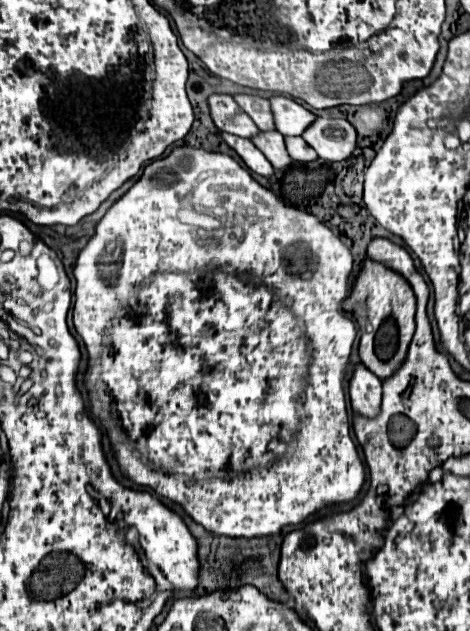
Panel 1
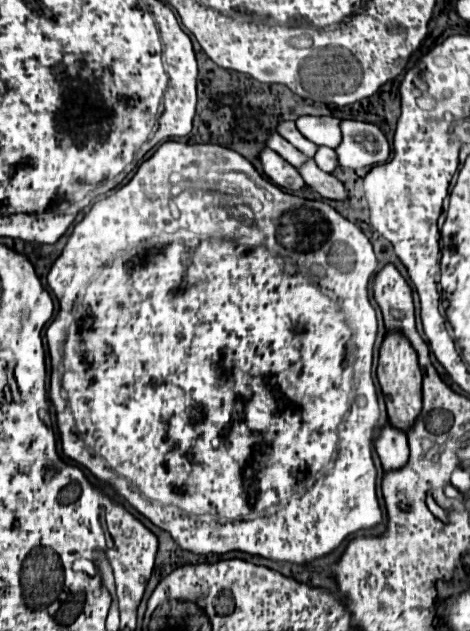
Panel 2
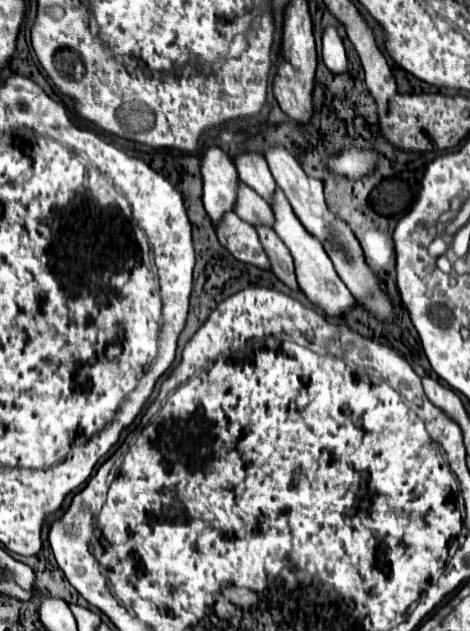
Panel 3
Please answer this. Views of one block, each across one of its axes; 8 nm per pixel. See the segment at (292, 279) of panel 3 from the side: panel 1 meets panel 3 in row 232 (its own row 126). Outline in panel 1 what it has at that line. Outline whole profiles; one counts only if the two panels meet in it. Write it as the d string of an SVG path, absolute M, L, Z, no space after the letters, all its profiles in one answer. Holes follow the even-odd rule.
M238 94L234 96L238 100L238 104L244 108L244 112L256 122L256 126L266 132L266 130L276 130L274 126L274 116L272 116L272 108L270 102L266 98L258 98L258 96L248 96L248 94Z

